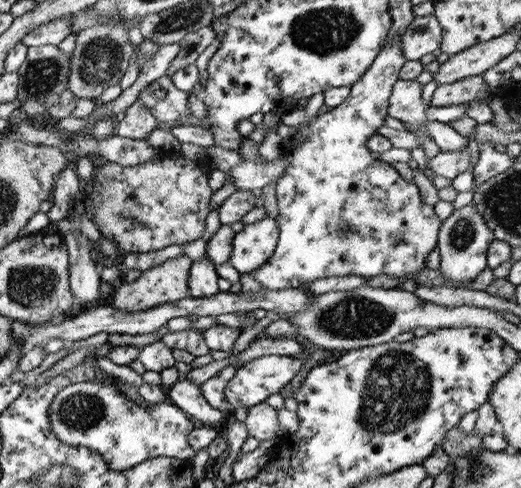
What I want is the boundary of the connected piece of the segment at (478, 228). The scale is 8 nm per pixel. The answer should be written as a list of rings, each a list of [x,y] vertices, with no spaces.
[[[471,202],[453,209],[438,228],[436,249],[440,256],[439,272],[452,283],[457,282],[457,286],[473,280],[486,267],[486,250],[493,239],[491,229],[487,228],[483,217]]]

